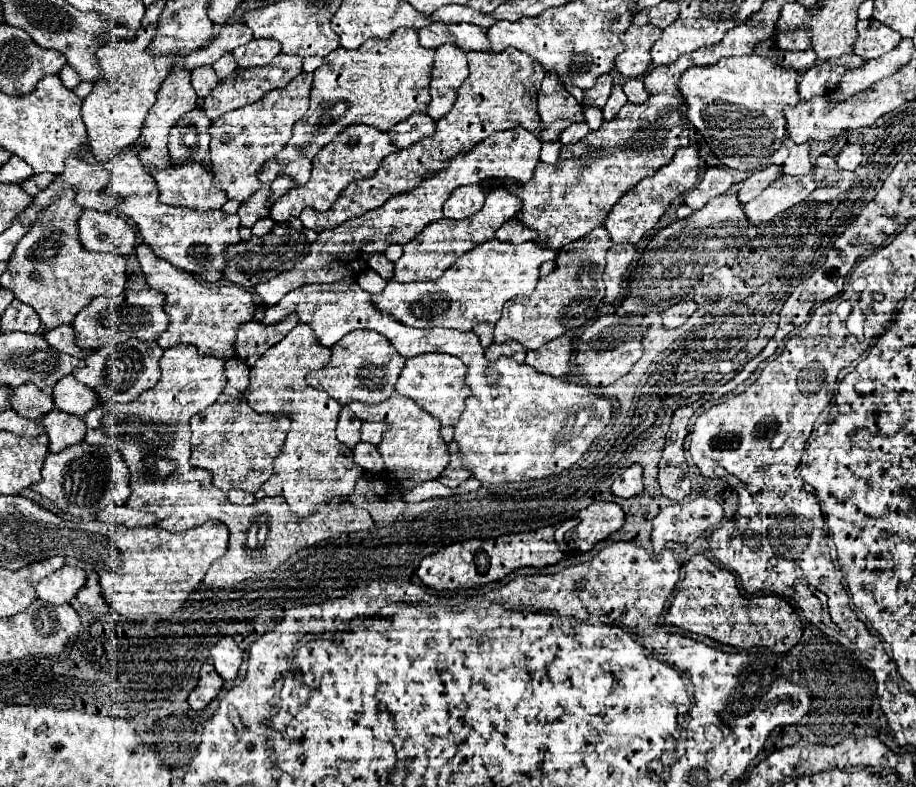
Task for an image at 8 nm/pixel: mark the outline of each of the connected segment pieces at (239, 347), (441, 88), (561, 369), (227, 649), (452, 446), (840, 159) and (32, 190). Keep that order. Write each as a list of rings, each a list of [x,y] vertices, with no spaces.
[[[289,315],[281,323],[241,323],[235,339],[235,357],[245,361],[249,367],[257,363],[257,359],[275,343],[279,343],[295,325],[297,325],[297,315]]]
[[[453,43],[437,47],[435,63],[431,69],[431,103],[427,105],[427,115],[431,119],[441,119],[453,107],[457,87],[467,79],[467,59],[465,51]]]
[[[561,335],[557,339],[547,341],[537,351],[529,351],[527,365],[541,373],[549,373],[555,377],[563,377],[573,373],[573,345],[569,335]]]
[[[225,635],[221,637],[209,651],[209,657],[211,657],[211,663],[215,665],[217,673],[223,677],[223,679],[235,679],[237,677],[237,671],[241,667],[241,651],[235,643],[235,639],[231,635]]]
[[[449,443],[449,465],[445,467],[445,471],[439,475],[439,481],[447,487],[459,487],[463,481],[467,481],[471,477],[471,471],[465,469],[457,457],[457,443]]]
[[[847,145],[839,155],[837,155],[837,165],[847,171],[855,171],[857,165],[861,163],[861,145]]]
[[[31,175],[29,179],[25,179],[21,185],[21,189],[25,193],[29,193],[31,197],[35,197],[39,191],[43,191],[47,185],[51,185],[55,179],[55,175]]]

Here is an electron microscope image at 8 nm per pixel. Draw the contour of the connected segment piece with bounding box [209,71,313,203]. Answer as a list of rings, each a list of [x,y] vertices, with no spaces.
[[[301,71],[301,75],[285,87],[269,91],[257,103],[229,111],[211,123],[211,169],[215,171],[217,187],[221,187],[229,199],[245,203],[255,191],[261,189],[261,181],[257,177],[265,161],[273,159],[285,147],[293,125],[307,113],[311,83],[313,73]]]

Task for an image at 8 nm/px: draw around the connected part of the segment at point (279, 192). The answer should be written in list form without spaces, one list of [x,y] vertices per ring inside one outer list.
[[[279,177],[277,181],[271,183],[271,195],[269,195],[269,203],[275,203],[279,197],[283,197],[289,189],[293,189],[293,181],[287,181],[289,177]]]

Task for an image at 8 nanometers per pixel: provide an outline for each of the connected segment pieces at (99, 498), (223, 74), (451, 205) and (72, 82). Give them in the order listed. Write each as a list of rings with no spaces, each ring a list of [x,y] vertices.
[[[85,441],[67,447],[61,453],[49,453],[41,471],[39,485],[31,485],[33,491],[51,499],[63,513],[79,519],[93,519],[99,511],[111,505],[125,505],[131,495],[129,469],[119,451],[105,445],[89,445]]]
[[[225,53],[221,59],[217,59],[217,63],[213,63],[213,69],[215,69],[219,81],[223,81],[223,79],[227,79],[237,69],[237,63],[235,63],[231,53]]]
[[[463,185],[457,187],[443,205],[443,215],[449,219],[465,219],[477,213],[483,207],[485,193],[481,185]]]
[[[65,63],[65,67],[61,69],[59,77],[61,77],[61,81],[65,83],[65,87],[69,87],[69,89],[73,89],[73,87],[79,83],[79,75],[77,75],[77,71],[75,71],[69,63]]]

